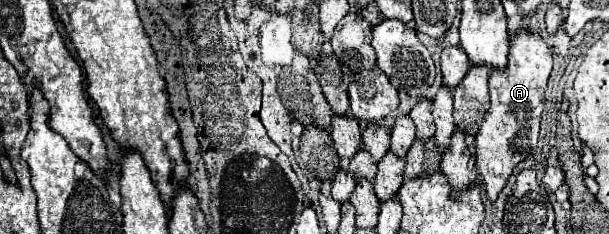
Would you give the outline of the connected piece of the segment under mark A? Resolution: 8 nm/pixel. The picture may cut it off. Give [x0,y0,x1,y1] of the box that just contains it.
[475,28,551,204]

